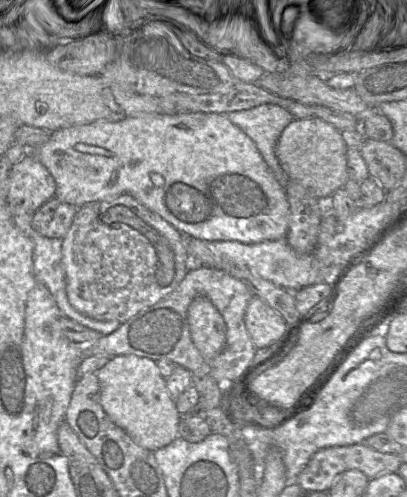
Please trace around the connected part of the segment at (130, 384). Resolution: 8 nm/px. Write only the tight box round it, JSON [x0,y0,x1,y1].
[97,354,181,452]

